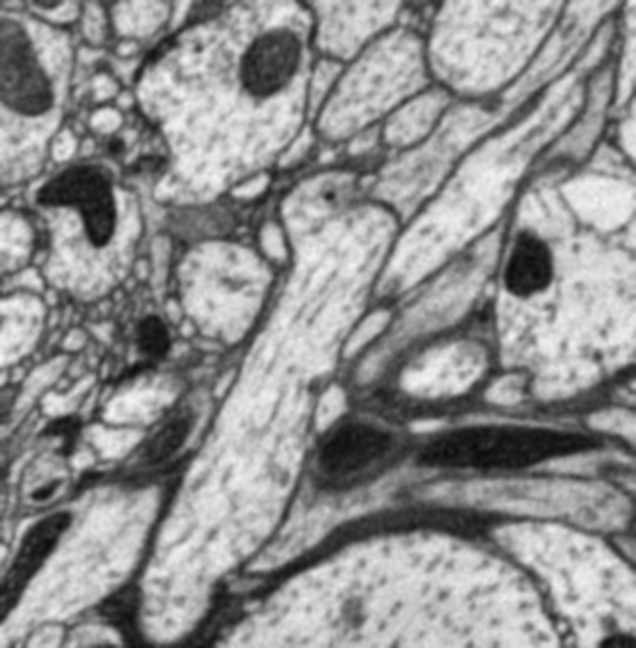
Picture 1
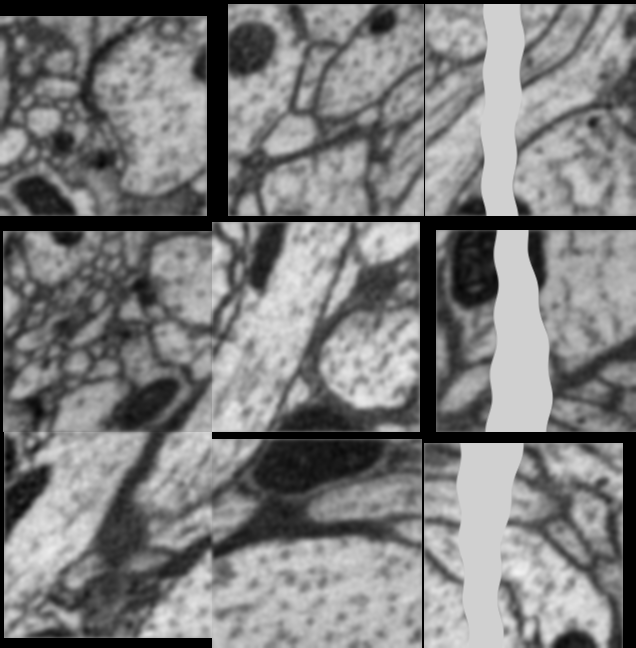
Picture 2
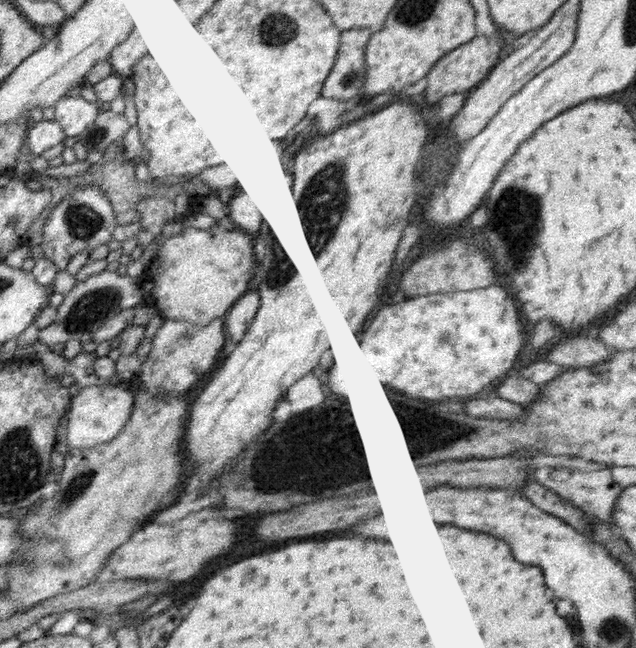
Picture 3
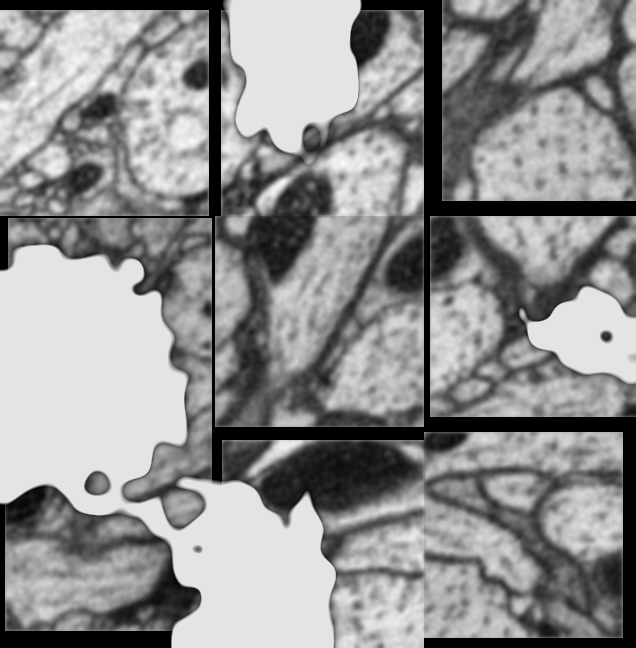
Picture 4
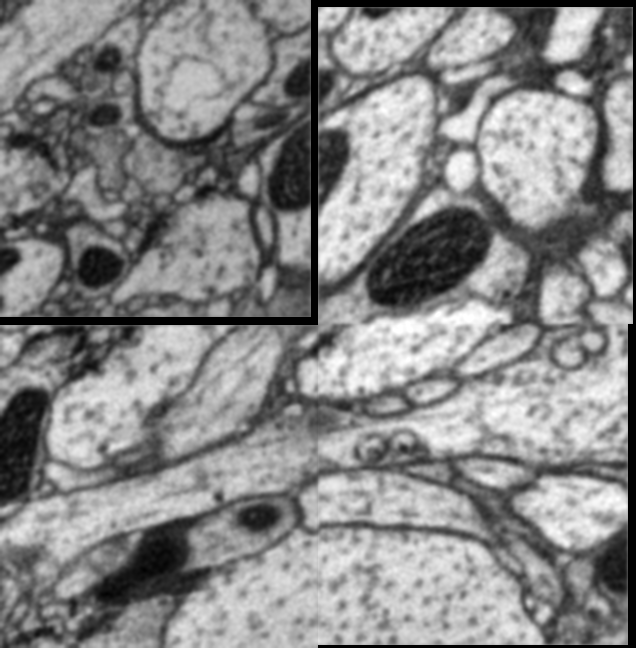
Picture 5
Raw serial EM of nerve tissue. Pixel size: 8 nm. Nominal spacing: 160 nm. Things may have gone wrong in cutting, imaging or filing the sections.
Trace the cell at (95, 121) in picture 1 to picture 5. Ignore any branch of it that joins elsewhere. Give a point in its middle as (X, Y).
(61, 91)

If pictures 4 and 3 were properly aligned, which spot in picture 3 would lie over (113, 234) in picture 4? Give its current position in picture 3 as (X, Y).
(117, 201)

